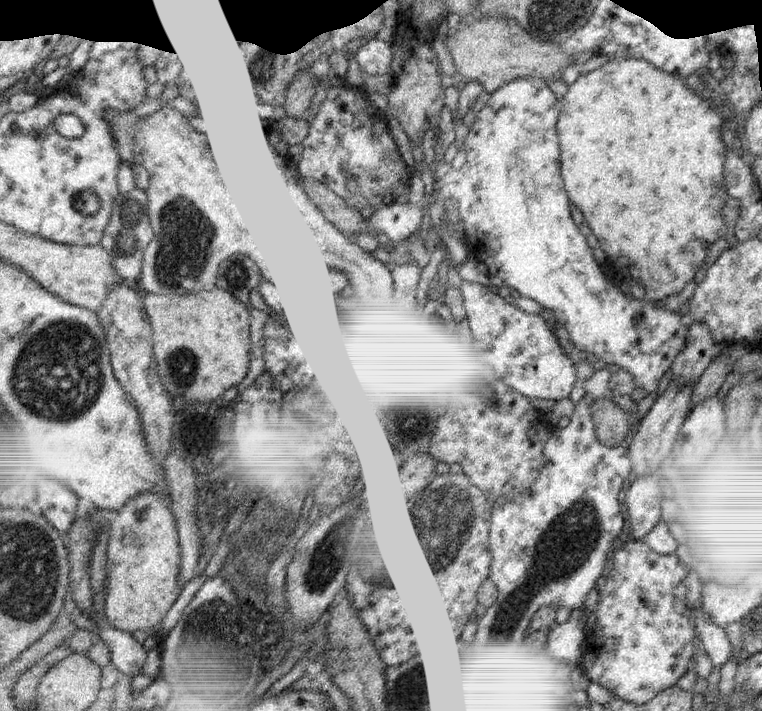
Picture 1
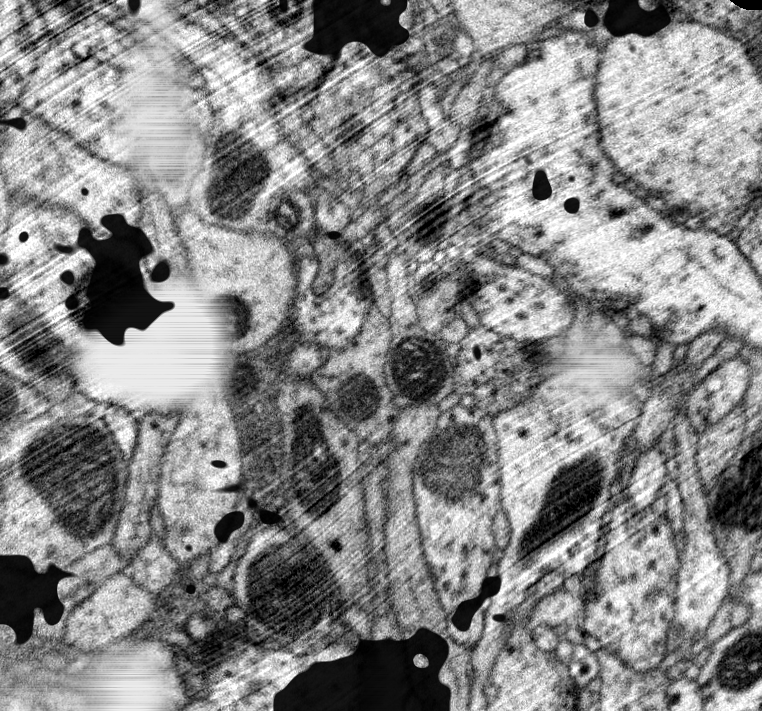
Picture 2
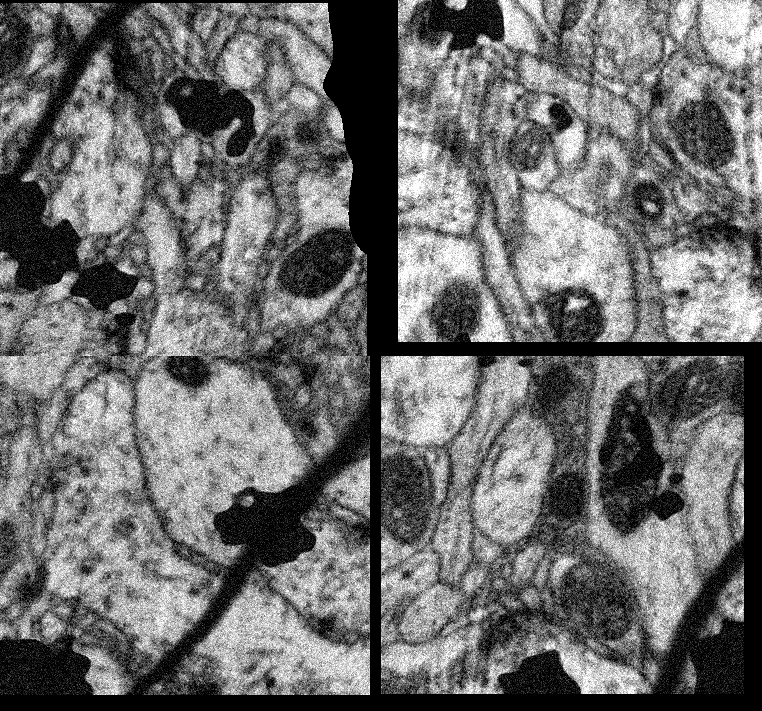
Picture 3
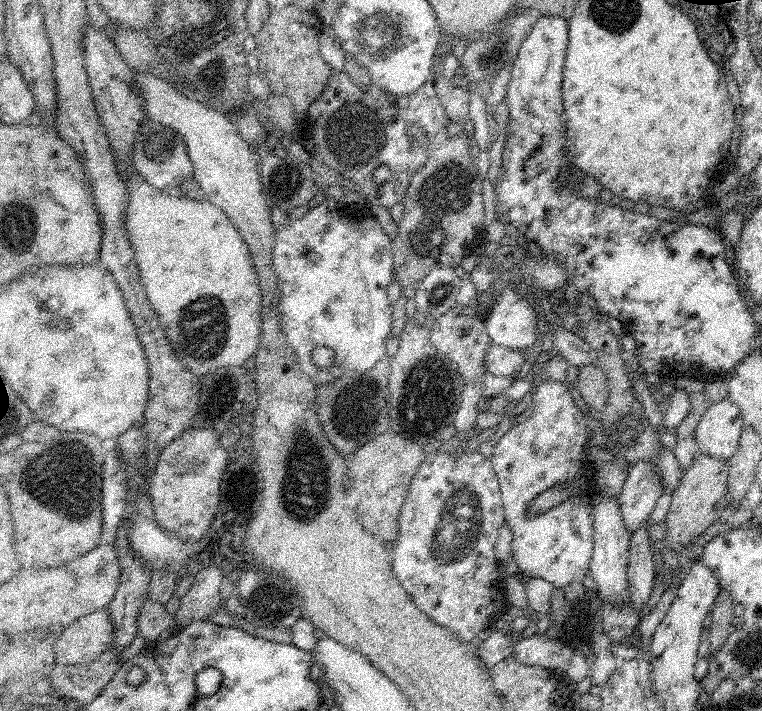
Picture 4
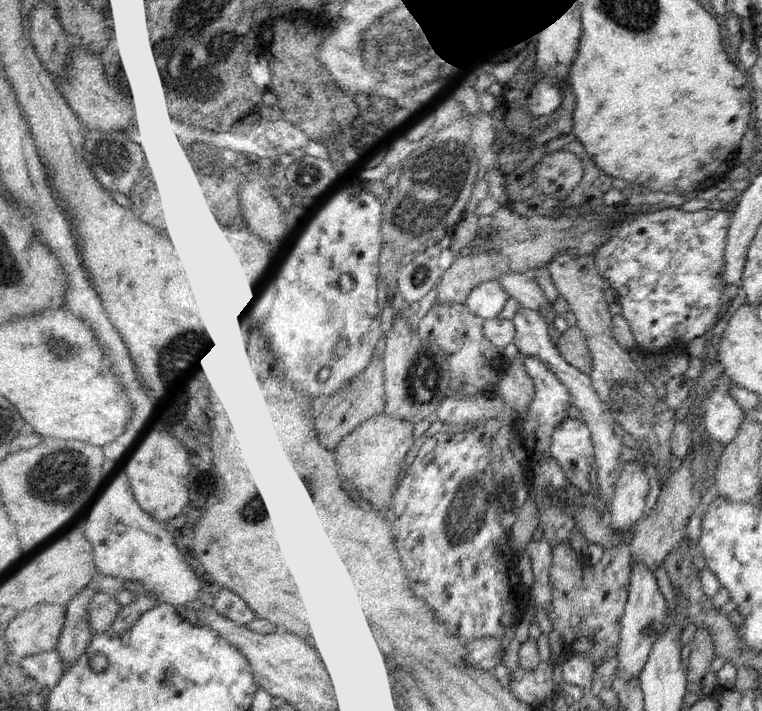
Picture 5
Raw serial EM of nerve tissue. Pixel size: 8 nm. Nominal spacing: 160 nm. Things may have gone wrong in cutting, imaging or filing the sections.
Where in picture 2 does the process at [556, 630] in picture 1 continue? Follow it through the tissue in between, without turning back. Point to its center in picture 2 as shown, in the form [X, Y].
[562, 610]

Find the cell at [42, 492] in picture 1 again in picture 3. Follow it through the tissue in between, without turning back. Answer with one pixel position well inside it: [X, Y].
[440, 460]

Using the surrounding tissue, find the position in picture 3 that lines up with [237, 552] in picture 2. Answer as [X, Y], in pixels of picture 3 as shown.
[548, 549]

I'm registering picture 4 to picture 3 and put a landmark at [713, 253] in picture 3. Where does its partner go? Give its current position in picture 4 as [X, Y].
[343, 238]

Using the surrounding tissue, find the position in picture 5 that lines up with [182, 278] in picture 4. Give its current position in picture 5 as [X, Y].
[167, 304]

